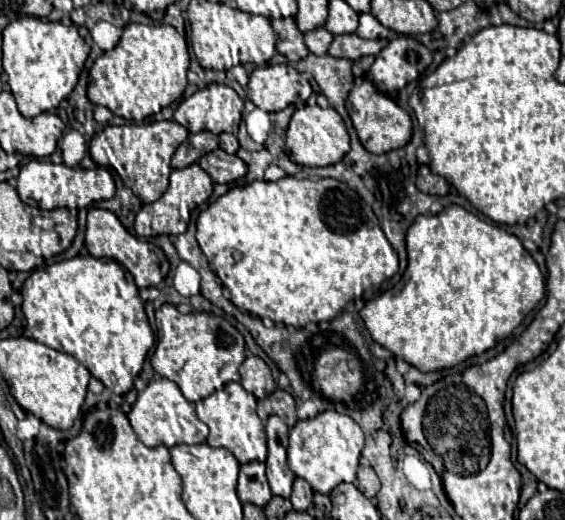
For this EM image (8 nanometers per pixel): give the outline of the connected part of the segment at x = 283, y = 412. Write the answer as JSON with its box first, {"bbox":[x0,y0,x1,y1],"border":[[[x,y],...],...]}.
{"bbox":[258,389,298,427],"border":[[[276,389],[270,397],[266,397],[264,401],[258,401],[258,415],[260,417],[268,417],[272,413],[280,415],[288,427],[294,427],[294,423],[298,421],[294,397],[284,389]]]}

